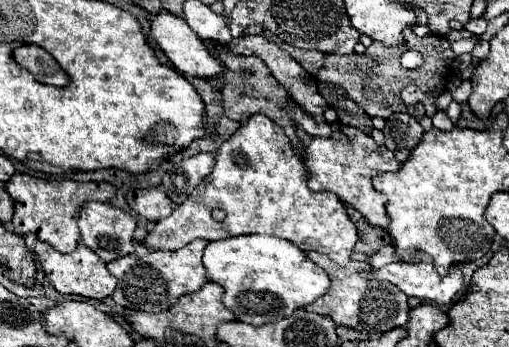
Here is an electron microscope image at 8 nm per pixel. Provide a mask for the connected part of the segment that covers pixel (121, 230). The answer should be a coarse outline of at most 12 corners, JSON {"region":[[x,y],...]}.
{"region":[[86,201],[82,243],[106,263],[134,253],[136,219]]}

